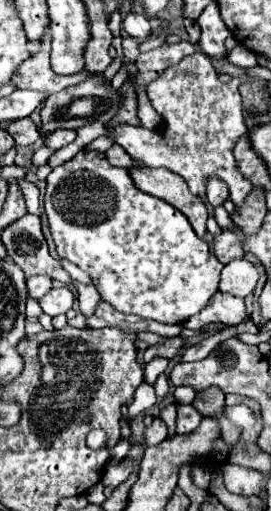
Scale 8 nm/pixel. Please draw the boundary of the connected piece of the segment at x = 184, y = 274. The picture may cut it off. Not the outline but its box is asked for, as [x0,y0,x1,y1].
[45,151,223,325]

